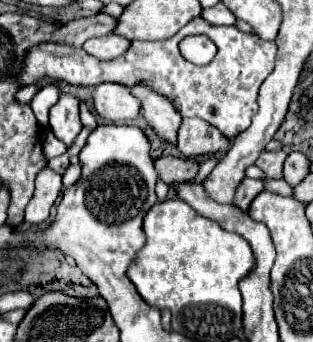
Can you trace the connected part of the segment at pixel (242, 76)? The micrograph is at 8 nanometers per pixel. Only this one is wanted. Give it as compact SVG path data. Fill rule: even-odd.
M196 18L190 22L190 26L184 26L176 36L168 40L160 42L134 40L132 50L128 50L128 54L122 54L116 60L98 60L86 54L84 48L68 44L56 44L56 42L36 44L24 56L16 82L18 86L28 86L44 78L52 78L82 86L116 82L128 88L132 88L136 82L148 82L148 86L168 96L184 118L198 116L216 126L226 138L234 140L240 132L244 132L250 126L252 116L258 110L256 102L258 88L262 80L266 80L274 70L274 58L276 58L276 42L266 42L256 34L240 32L236 26L210 26L208 22L204 22L204 18ZM190 34L204 34L218 46L218 54L210 64L196 66L182 58L178 44Z

